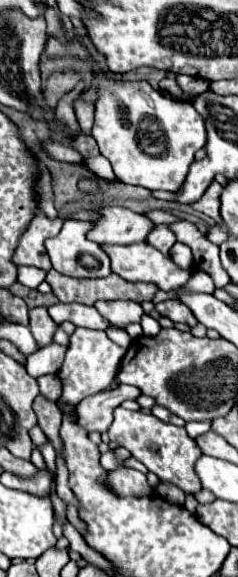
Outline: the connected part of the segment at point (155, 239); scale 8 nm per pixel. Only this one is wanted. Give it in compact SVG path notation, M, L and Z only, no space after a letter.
M155 224L155 228L147 237L147 242L158 248L166 257L170 257L170 248L176 242L174 233L164 224Z

